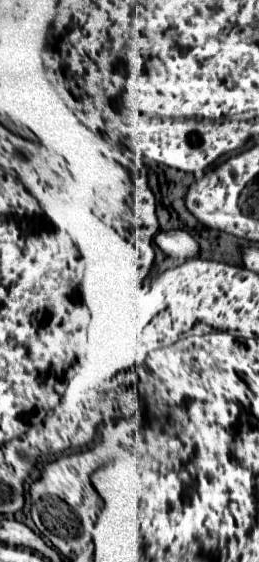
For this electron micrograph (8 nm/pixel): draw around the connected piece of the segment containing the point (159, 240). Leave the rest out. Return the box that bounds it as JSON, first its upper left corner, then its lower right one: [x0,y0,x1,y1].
[155,229,199,259]

